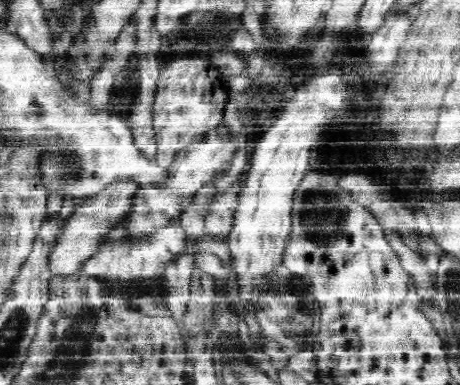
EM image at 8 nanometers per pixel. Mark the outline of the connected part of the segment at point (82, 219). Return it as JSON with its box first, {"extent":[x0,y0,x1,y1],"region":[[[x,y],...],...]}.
{"extent":[50,179,141,276],"region":[[[130,179],[110,183],[102,192],[94,195],[87,203],[75,208],[73,215],[65,225],[65,231],[58,237],[51,256],[50,268],[59,276],[67,276],[83,269],[85,263],[91,259],[103,245],[105,239],[117,228],[125,227],[133,217],[136,195],[141,185]]]}

